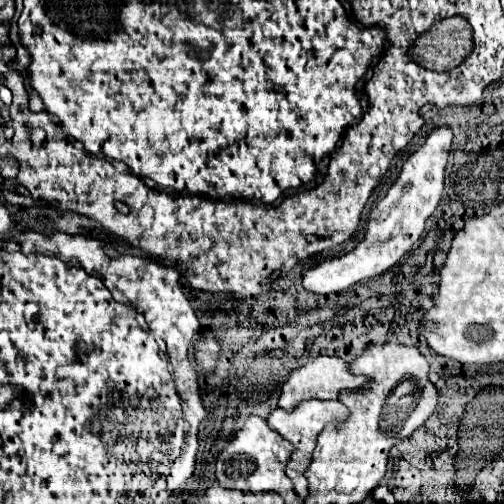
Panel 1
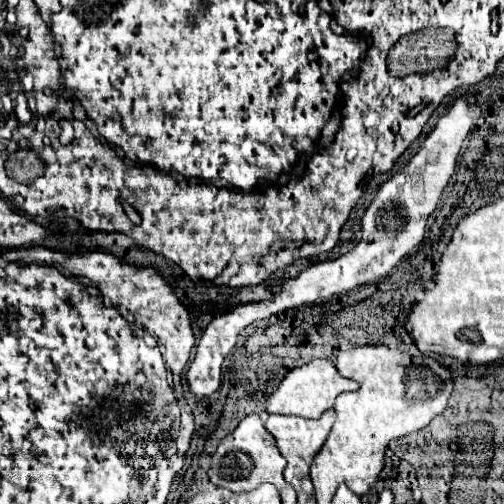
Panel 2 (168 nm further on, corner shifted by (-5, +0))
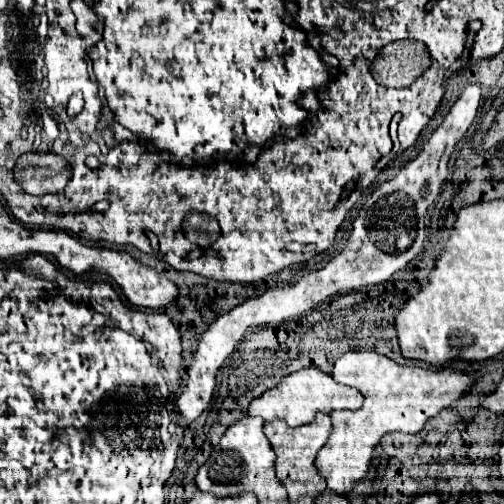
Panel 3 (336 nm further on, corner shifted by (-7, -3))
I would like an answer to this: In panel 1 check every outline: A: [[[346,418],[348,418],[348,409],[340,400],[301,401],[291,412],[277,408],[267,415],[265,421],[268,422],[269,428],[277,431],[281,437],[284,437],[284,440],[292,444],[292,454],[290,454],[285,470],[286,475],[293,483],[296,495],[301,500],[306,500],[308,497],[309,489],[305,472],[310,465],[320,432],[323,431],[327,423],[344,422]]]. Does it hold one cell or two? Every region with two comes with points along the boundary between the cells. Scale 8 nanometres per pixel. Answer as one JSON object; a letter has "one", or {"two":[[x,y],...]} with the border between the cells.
{"A":"one"}

